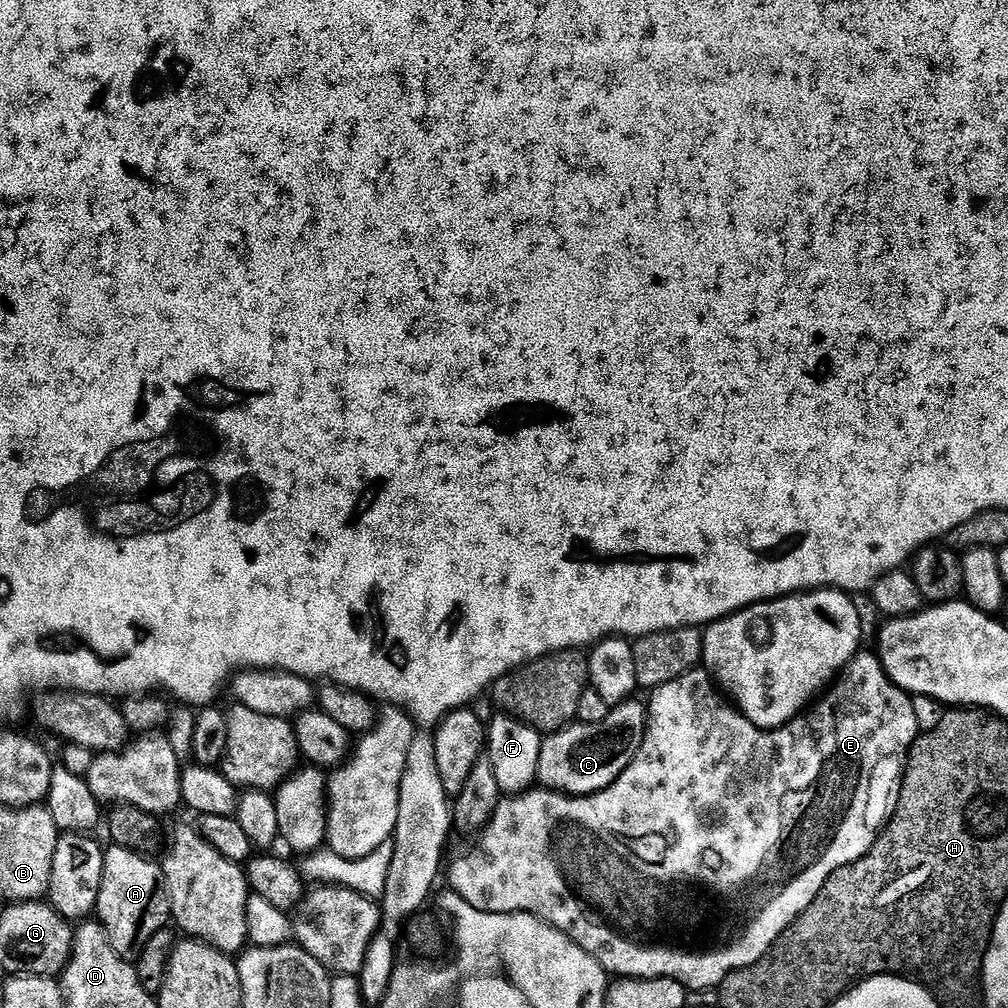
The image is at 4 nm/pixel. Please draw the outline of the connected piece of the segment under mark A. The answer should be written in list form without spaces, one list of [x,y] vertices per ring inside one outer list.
[[[112,846],[109,849],[104,852],[102,886],[95,915],[108,935],[108,945],[122,959],[132,962],[140,955],[146,942],[158,934],[158,930],[169,927],[172,903],[168,901],[163,867],[155,859],[140,856],[125,848]]]

